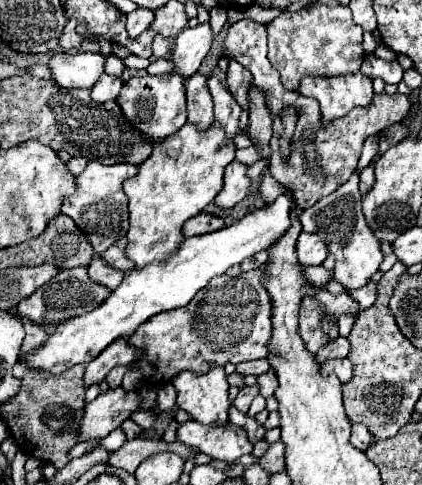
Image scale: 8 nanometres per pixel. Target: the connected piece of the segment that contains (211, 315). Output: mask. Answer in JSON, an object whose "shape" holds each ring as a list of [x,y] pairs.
{"shape":[[[263,265],[237,277],[217,275],[191,299],[191,305],[171,313],[157,313],[151,321],[139,325],[129,337],[129,345],[139,349],[141,357],[127,367],[113,367],[107,375],[109,387],[119,387],[123,375],[131,367],[141,369],[145,379],[163,383],[171,381],[181,371],[203,375],[211,363],[223,367],[227,361],[237,365],[267,357],[267,339],[271,337],[271,299],[267,297],[267,291],[263,291],[261,275]]]}

